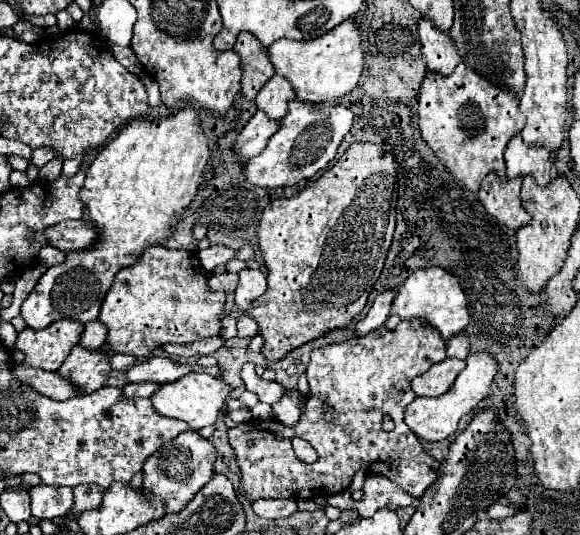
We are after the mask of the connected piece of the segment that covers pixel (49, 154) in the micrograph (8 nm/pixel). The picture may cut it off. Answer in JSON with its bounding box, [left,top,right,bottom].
[33,148,55,168]

